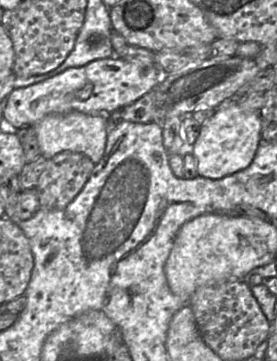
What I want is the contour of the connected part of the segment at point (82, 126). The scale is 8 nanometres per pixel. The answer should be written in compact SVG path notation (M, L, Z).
M72 111L67 114L47 115L32 127L37 136L41 155L47 160L59 153L71 151L86 155L96 165L105 152L110 121L106 114Z

